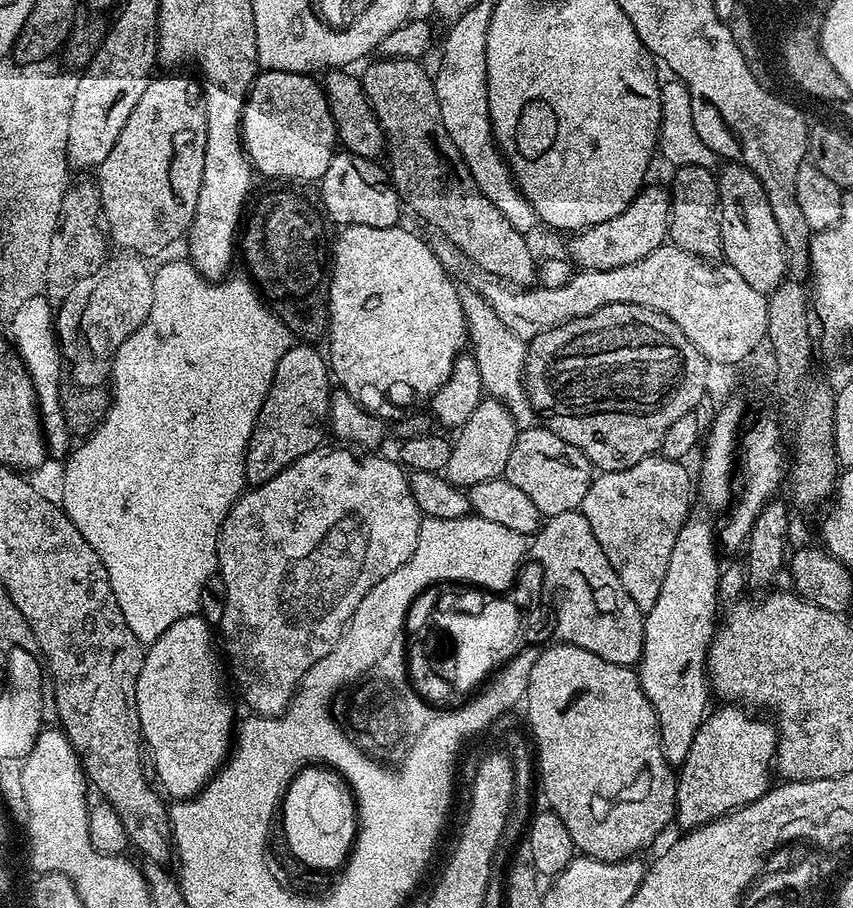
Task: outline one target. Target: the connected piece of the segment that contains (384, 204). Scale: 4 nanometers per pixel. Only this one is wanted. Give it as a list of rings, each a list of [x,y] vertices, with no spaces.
[[[337,151],[330,166],[326,166],[326,174],[318,181],[318,188],[318,199],[333,225],[395,228],[401,223],[402,201],[392,184],[389,169],[383,163],[367,160],[353,152]]]

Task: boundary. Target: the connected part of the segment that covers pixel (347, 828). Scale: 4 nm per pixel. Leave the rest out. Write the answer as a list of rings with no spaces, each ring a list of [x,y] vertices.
[[[304,766],[295,773],[284,794],[282,816],[284,812],[284,836],[288,839],[288,848],[308,868],[317,868],[328,872],[331,868],[339,869],[347,861],[353,844],[356,843],[358,827],[358,809],[355,795],[339,772],[328,766]]]

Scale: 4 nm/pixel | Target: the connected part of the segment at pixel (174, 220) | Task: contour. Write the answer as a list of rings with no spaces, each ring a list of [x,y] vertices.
[[[153,75],[143,91],[142,98],[130,113],[122,134],[113,150],[98,167],[98,185],[103,204],[102,220],[110,240],[120,250],[131,250],[141,257],[156,256],[164,252],[175,240],[183,241],[194,222],[198,194],[202,186],[202,170],[206,162],[206,110],[203,95],[192,91],[198,84],[188,76]]]

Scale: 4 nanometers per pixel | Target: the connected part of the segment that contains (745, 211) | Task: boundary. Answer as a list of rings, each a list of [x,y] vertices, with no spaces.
[[[728,162],[723,165],[725,168],[718,172],[718,179],[716,181],[716,188],[720,192],[720,250],[723,259],[734,270],[738,270],[738,274],[742,274],[745,282],[750,282],[750,286],[754,286],[754,290],[763,292],[765,294],[774,290],[774,286],[778,286],[788,276],[788,255],[784,249],[782,242],[782,234],[778,231],[778,222],[774,222],[774,210],[770,210],[770,202],[766,198],[766,190],[762,186],[762,182],[758,180],[755,172],[751,172],[746,166],[735,162]]]

